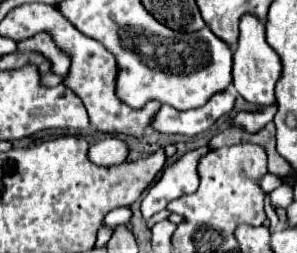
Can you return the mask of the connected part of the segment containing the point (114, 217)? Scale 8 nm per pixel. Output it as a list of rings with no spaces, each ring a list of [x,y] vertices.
[[[117,207],[105,217],[105,225],[101,229],[105,229],[105,227],[115,229],[119,225],[127,225],[129,219],[131,219],[131,207]]]

